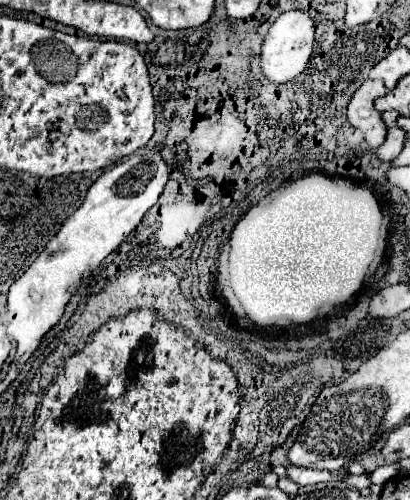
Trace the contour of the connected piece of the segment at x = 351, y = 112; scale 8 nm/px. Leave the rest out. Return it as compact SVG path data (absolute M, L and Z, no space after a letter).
M366 80L352 96L348 104L348 122L364 134L368 148L378 148L384 142L386 126L380 118L380 112L374 110L374 98L384 96L386 88L382 80Z

